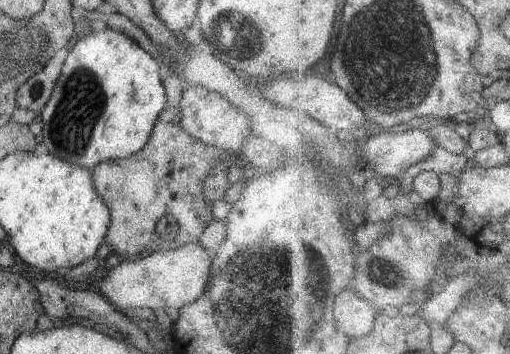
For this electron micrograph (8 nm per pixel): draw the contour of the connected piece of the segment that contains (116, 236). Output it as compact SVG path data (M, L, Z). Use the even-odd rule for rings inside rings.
M161 120L154 123L147 143L133 155L126 158L100 161L91 170L91 181L95 191L100 195L103 203L108 207L110 216L104 240L110 248L111 254L123 255L123 260L137 259L136 254L143 249L153 248L157 250L172 250L183 244L197 244L204 227L213 220L211 207L204 201L203 185L208 172L213 167L213 161L218 161L219 168L225 168L238 160L236 154L225 148L218 148L211 144L194 140L177 123L167 123ZM171 215L177 221L177 233L173 239L159 238L155 231L155 223L159 217Z

